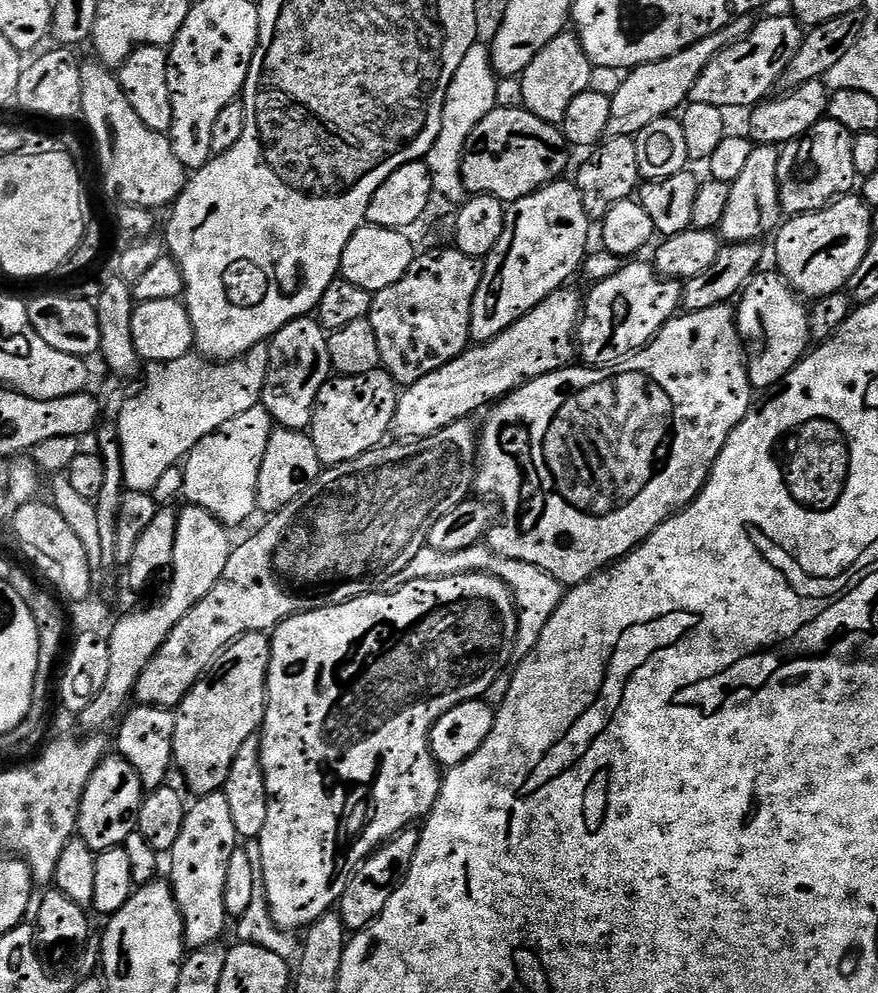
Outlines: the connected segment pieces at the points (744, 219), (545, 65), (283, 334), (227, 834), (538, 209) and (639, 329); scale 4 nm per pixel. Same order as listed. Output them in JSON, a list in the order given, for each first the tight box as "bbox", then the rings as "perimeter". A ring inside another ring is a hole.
[{"bbox":[719,144,782,244],"perimeter":[[[770,144],[753,147],[750,162],[746,162],[742,174],[738,174],[738,178],[731,181],[730,202],[726,204],[726,214],[719,224],[725,241],[732,244],[760,242],[767,232],[775,233],[781,227],[782,160],[780,164],[779,151],[779,147]]]},{"bbox":[522,34,592,121],"perimeter":[[[561,34],[554,36],[541,52],[530,62],[530,66],[522,74],[524,80],[524,100],[529,112],[536,113],[544,120],[555,121],[563,117],[570,102],[578,98],[578,94],[589,91],[592,84],[592,60],[584,53],[580,45],[581,37]]]},{"bbox":[267,315,334,430],"perimeter":[[[311,315],[300,316],[276,333],[275,344],[275,360],[271,365],[267,383],[267,387],[271,391],[272,388],[276,391],[272,396],[270,411],[281,425],[300,430],[311,421],[318,394],[334,372],[330,332],[320,323],[319,319],[313,318]]]},{"bbox":[170,791,238,946],"perimeter":[[[223,791],[199,797],[189,807],[182,834],[170,849],[170,872],[176,875],[174,884],[179,892],[178,903],[184,913],[189,941],[198,940],[196,942],[203,946],[221,939],[226,921],[224,890],[228,886],[228,866],[238,852],[236,842],[234,816]]]},{"bbox":[472,178,594,342],"perimeter":[[[557,178],[536,192],[530,193],[529,196],[515,201],[514,215],[508,227],[504,229],[500,241],[488,253],[482,268],[478,294],[474,298],[472,307],[473,341],[483,342],[494,339],[498,333],[509,328],[515,320],[521,320],[531,308],[547,300],[553,292],[561,291],[567,285],[564,283],[583,265],[586,253],[589,251],[588,235],[592,232],[594,221],[586,212],[579,186],[571,179],[564,179]]]},{"bbox":[578,263,682,365],"perimeter":[[[625,263],[616,273],[591,285],[592,293],[586,296],[578,329],[578,356],[589,365],[611,364],[612,361],[631,356],[645,348],[660,333],[661,328],[682,308],[682,284],[679,279],[665,278],[651,263]]]}]

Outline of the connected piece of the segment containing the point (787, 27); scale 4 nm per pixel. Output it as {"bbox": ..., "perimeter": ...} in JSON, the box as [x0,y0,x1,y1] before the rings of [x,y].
{"bbox":[695,15,806,106],"perimeter":[[[795,15],[792,16],[772,16],[769,20],[764,20],[761,24],[754,25],[752,33],[749,36],[742,37],[737,44],[729,43],[725,46],[712,59],[708,69],[701,74],[700,80],[696,83],[695,99],[710,100],[713,102],[725,102],[724,100],[729,100],[732,104],[748,104],[747,106],[755,106],[761,103],[771,93],[768,91],[780,84],[782,74],[790,66],[790,62],[794,62],[798,50],[804,45],[806,28],[803,28],[799,24],[801,21]]]}

